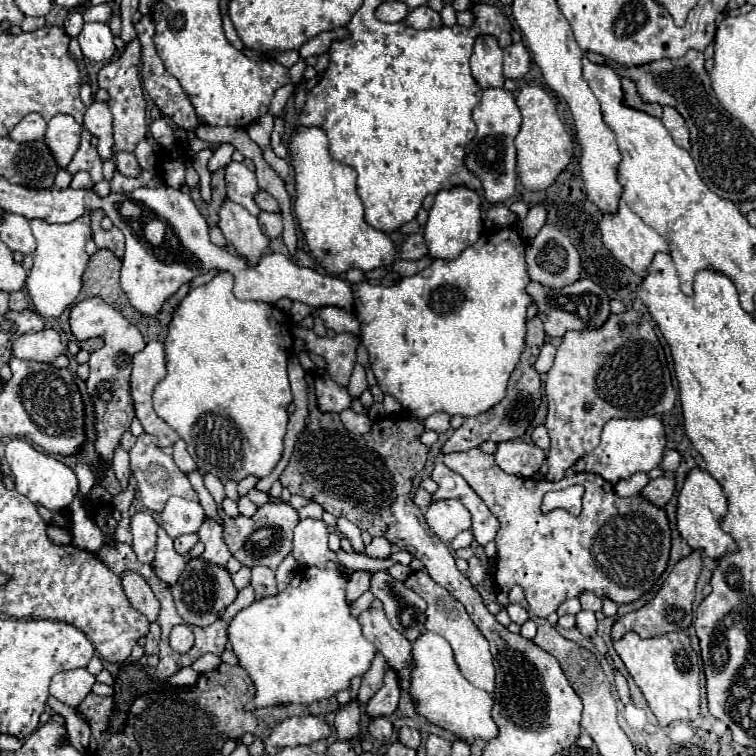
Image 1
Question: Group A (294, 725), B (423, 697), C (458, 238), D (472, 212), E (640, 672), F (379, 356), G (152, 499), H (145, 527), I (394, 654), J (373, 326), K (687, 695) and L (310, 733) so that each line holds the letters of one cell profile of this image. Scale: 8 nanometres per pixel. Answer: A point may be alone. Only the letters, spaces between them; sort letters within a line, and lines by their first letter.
A L
B
C D
E K
F J
G
H
I

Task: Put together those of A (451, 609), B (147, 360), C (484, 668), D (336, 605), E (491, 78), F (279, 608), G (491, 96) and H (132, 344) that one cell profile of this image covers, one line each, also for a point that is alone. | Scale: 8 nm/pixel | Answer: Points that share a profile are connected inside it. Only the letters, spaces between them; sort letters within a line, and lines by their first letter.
A C
B
D F
E
G
H

